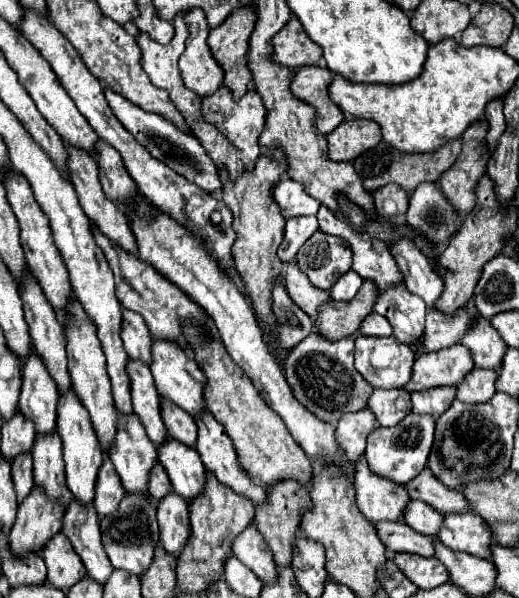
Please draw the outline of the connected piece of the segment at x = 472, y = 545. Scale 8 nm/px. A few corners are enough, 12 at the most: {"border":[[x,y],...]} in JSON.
{"border":[[479,514],[445,516],[439,540],[487,560],[493,532]]}

